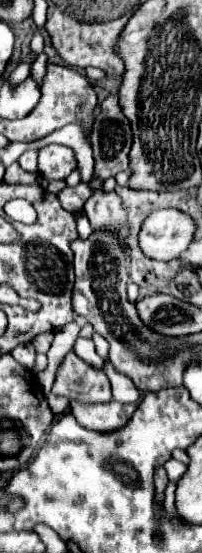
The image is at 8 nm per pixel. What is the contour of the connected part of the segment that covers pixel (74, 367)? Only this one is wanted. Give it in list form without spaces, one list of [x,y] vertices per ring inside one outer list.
[[[69,352],[57,372],[53,394],[85,404],[103,404],[111,400],[111,384],[103,370],[89,366],[79,356]]]

